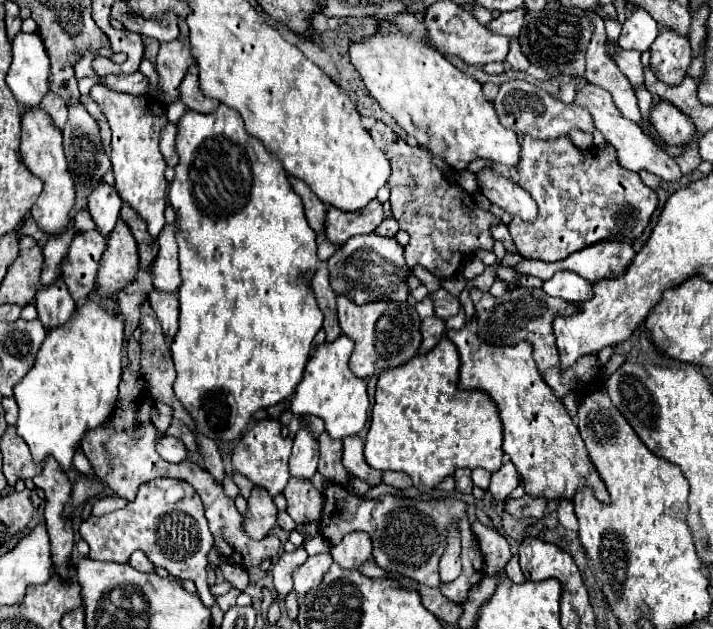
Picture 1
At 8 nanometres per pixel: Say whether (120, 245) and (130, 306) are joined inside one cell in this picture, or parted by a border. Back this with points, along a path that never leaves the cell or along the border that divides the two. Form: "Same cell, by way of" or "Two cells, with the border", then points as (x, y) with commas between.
Two cells, with the border (116, 296), (128, 284), (135, 283), (141, 268)

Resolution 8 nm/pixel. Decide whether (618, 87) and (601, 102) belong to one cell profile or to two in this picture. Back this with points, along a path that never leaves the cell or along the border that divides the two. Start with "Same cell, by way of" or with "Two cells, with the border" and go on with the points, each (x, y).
Two cells, with the border (584, 81), (588, 81), (590, 84), (609, 92), (622, 116), (635, 122), (645, 133), (648, 133)

